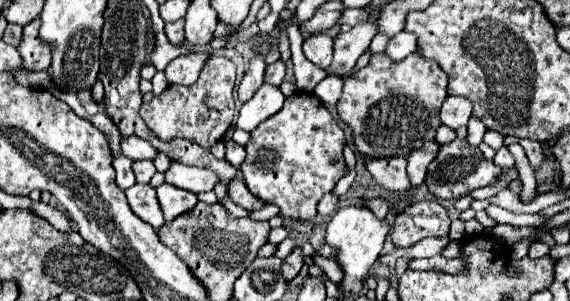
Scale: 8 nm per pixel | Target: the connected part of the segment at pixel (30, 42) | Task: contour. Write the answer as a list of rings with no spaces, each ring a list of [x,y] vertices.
[[[40,18],[24,26],[22,40],[18,44],[18,52],[22,56],[22,66],[26,70],[48,70],[50,68],[50,46],[42,44],[38,40],[38,28],[40,28]]]

